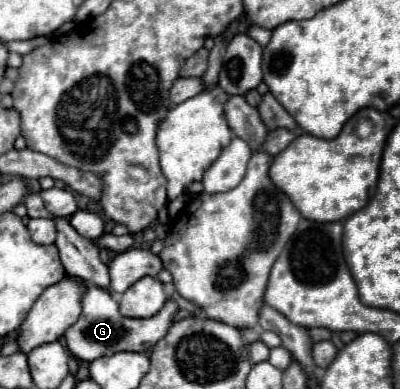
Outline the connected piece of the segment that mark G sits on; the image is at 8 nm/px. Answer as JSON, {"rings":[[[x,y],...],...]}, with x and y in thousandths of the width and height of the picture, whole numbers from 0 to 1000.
{"rings":[[[215,733],[200,820],[165,846],[160,871],[180,913],[205,928],[235,928],[255,913],[280,913],[295,902],[370,902],[415,861],[440,805],[445,805],[445,784],[425,769],[410,784],[410,794],[375,820],[320,820],[295,805],[295,779],[265,743],[240,733]]]}

